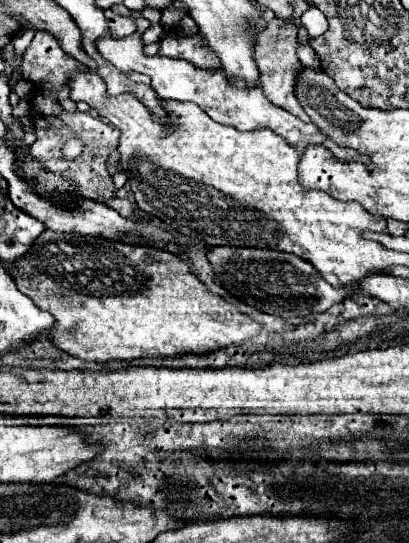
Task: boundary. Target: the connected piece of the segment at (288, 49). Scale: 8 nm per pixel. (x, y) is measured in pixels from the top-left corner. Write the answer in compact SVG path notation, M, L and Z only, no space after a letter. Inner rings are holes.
M275 17L273 21L269 21L267 29L259 35L259 43L255 49L257 49L255 59L261 69L261 89L265 97L279 107L301 107L295 95L297 79L303 69L303 63L297 57L297 27L293 23L287 23Z

